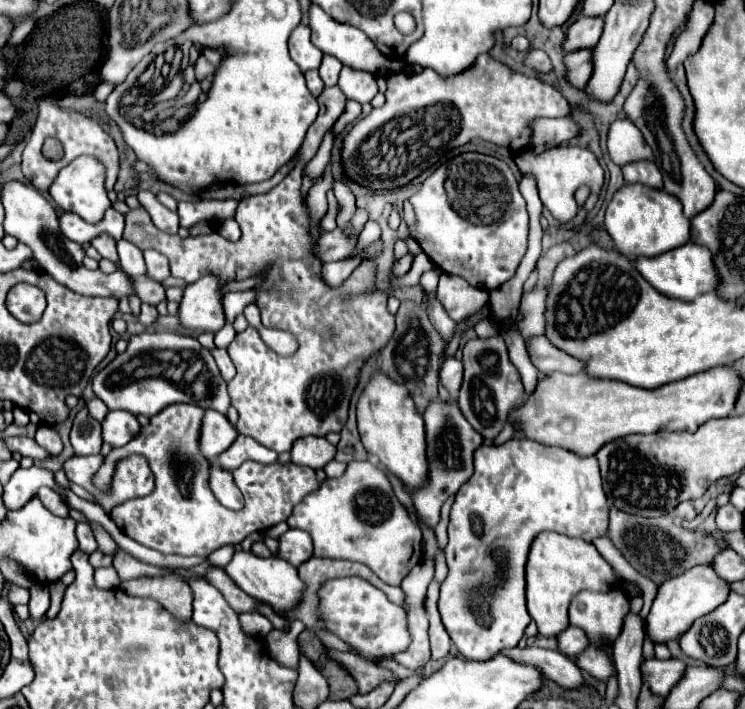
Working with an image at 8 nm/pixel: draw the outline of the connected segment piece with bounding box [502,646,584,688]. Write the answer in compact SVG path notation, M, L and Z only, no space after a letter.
M512 648L504 650L510 660L516 660L518 664L532 664L538 672L542 672L544 678L552 678L562 688L578 688L584 684L584 678L580 674L580 668L564 654L556 650L544 650L544 648Z

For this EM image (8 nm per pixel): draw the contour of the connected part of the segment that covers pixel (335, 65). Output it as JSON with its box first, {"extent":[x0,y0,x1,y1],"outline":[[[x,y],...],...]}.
{"extent":[320,56,340,86],"outline":[[[324,56],[322,64],[320,64],[320,76],[324,80],[326,86],[334,86],[338,82],[338,74],[340,74],[340,60],[332,58],[332,56]]]}

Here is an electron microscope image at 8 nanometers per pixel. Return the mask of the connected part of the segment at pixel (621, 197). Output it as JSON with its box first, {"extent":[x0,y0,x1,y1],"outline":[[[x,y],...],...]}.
{"extent":[604,184,690,258],"outline":[[[624,184],[620,190],[616,190],[606,208],[604,226],[612,236],[616,248],[632,258],[658,256],[690,240],[690,222],[680,208],[678,196],[650,188],[646,184]]]}

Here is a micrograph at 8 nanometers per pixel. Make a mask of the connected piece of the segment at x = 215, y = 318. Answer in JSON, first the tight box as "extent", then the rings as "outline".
{"extent":[178,276,226,332],"outline":[[[212,276],[190,284],[178,308],[182,328],[196,328],[196,332],[218,332],[226,320],[220,304],[220,282]]]}

